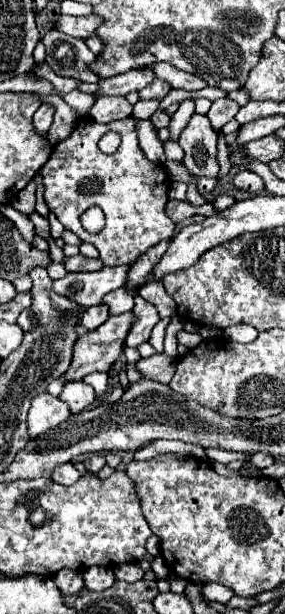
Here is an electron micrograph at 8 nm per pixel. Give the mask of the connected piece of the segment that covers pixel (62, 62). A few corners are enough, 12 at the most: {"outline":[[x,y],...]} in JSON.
{"outline":[[48,31],[46,63],[58,75],[98,83],[84,69],[94,53],[84,41]]}

